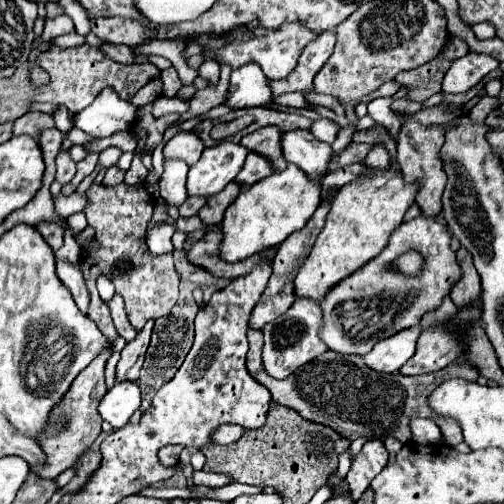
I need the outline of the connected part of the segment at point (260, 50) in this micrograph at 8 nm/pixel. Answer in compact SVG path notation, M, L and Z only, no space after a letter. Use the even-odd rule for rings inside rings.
M285 24L277 32L267 32L263 28L255 28L253 32L243 32L241 26L239 28L233 28L231 32L229 34L223 34L221 38L201 36L199 42L207 46L205 50L215 52L221 58L221 62L231 64L231 68L239 68L239 66L243 66L247 62L257 62L263 68L265 76L271 78L271 80L279 80L279 78L289 76L291 70L297 64L299 52L305 48L307 42L311 42L315 38L315 34L307 32L307 28L299 28L299 24ZM231 36L233 36L233 40L231 40Z

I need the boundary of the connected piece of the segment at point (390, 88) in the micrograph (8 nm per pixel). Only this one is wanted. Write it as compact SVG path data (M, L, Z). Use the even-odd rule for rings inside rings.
M395 79L386 82L376 91L372 92L371 94L364 96L359 100L359 103L370 103L371 101L375 100L378 97L385 97L385 96L392 96L400 89L399 84L395 82Z

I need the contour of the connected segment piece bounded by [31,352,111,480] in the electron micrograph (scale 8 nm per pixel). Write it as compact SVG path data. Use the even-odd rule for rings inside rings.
M101 352L79 376L77 380L71 384L71 388L67 390L67 394L63 396L63 400L53 408L53 416L55 420L63 420L65 416L65 422L63 422L63 430L55 436L43 436L39 434L35 438L35 442L41 446L43 454L45 454L45 460L37 466L31 466L31 472L35 472L39 478L45 478L45 480L55 480L63 470L71 468L71 464L75 464L75 458L79 456L79 452L87 450L93 440L101 434L101 416L97 412L97 406L101 402L101 398L105 396L107 392L107 386L105 386L105 376L103 376L103 370L105 370L105 362L107 358L111 356L111 352Z

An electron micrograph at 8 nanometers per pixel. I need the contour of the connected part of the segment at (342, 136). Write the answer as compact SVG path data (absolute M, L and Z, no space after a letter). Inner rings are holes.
M347 128L347 130L339 130L339 136L337 136L337 140L331 144L331 148L335 150L335 152L343 152L347 146L349 146L349 142L351 142L351 136L353 136L353 128Z

